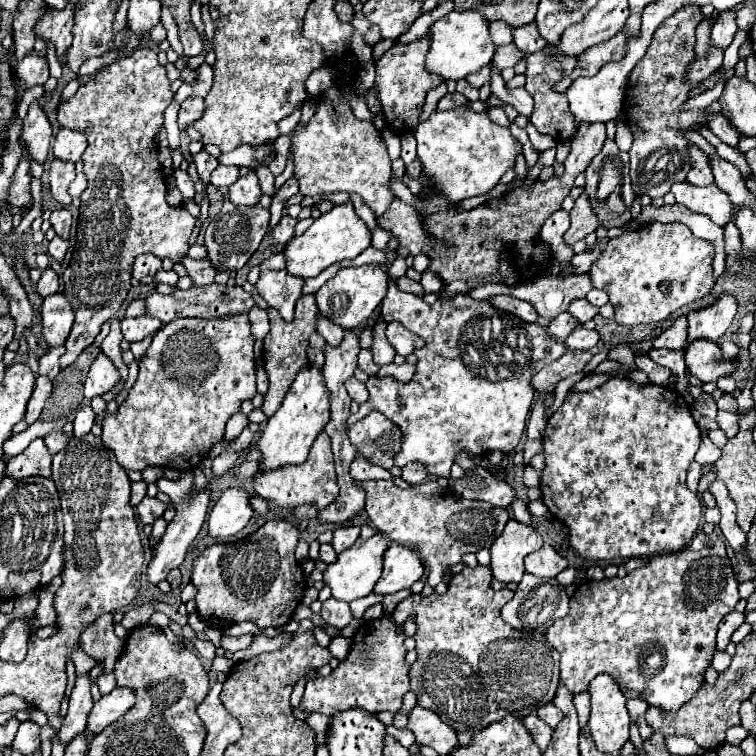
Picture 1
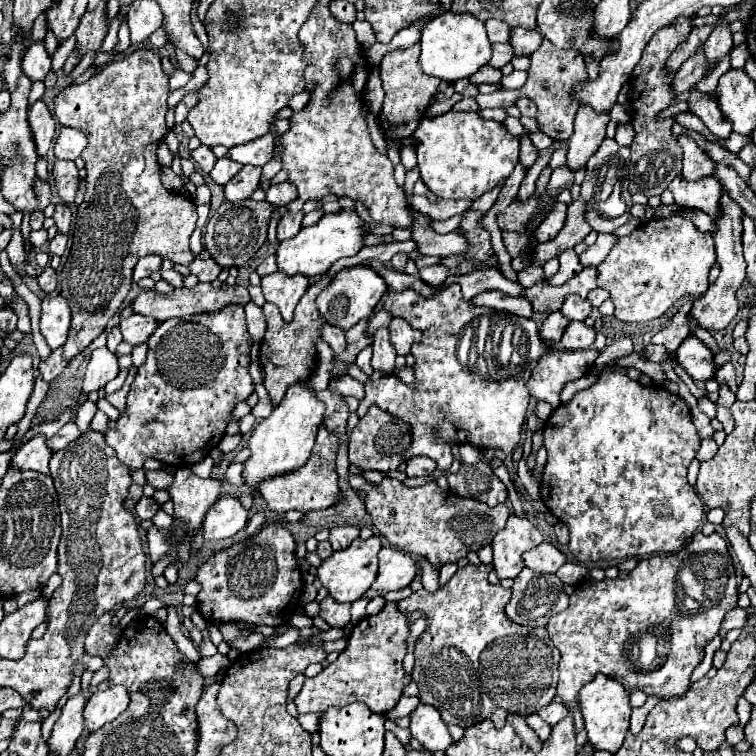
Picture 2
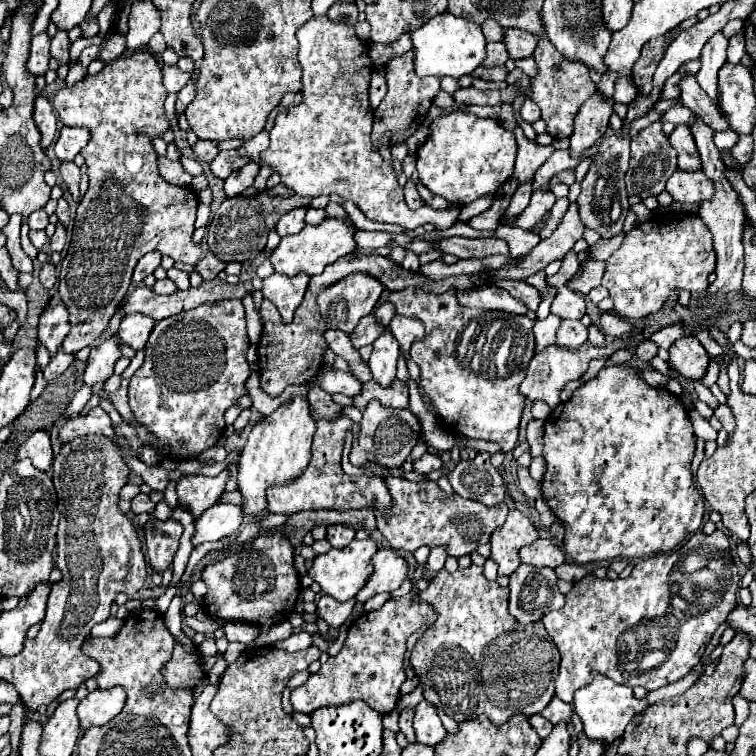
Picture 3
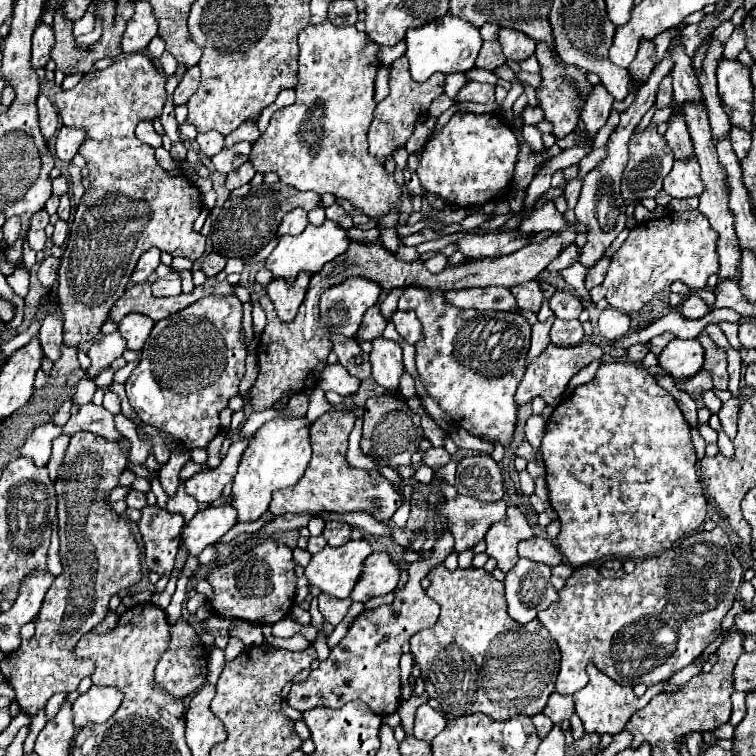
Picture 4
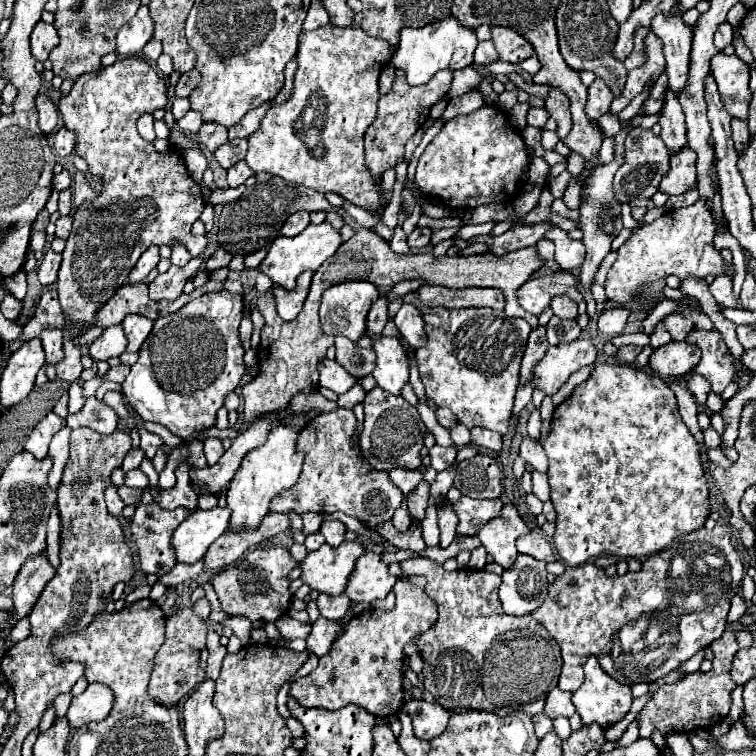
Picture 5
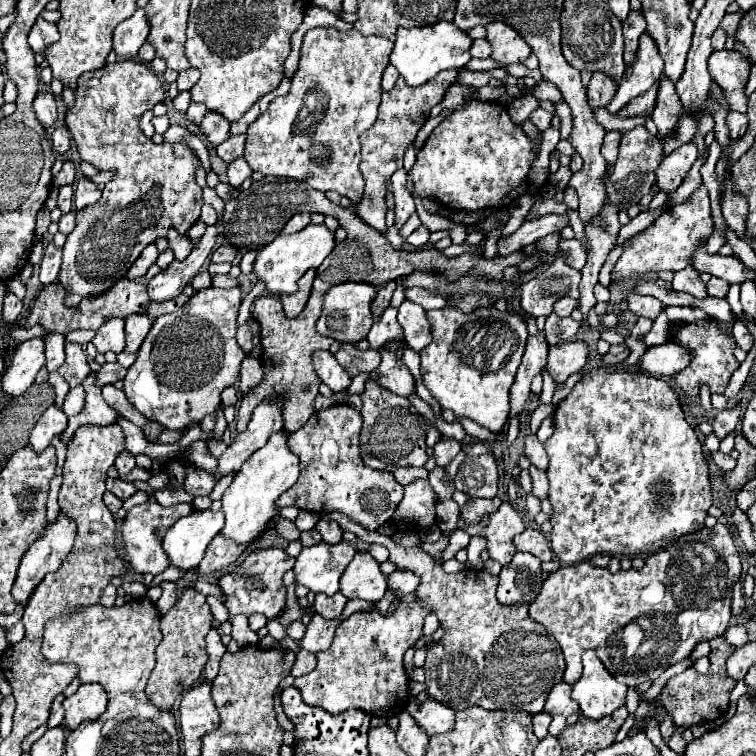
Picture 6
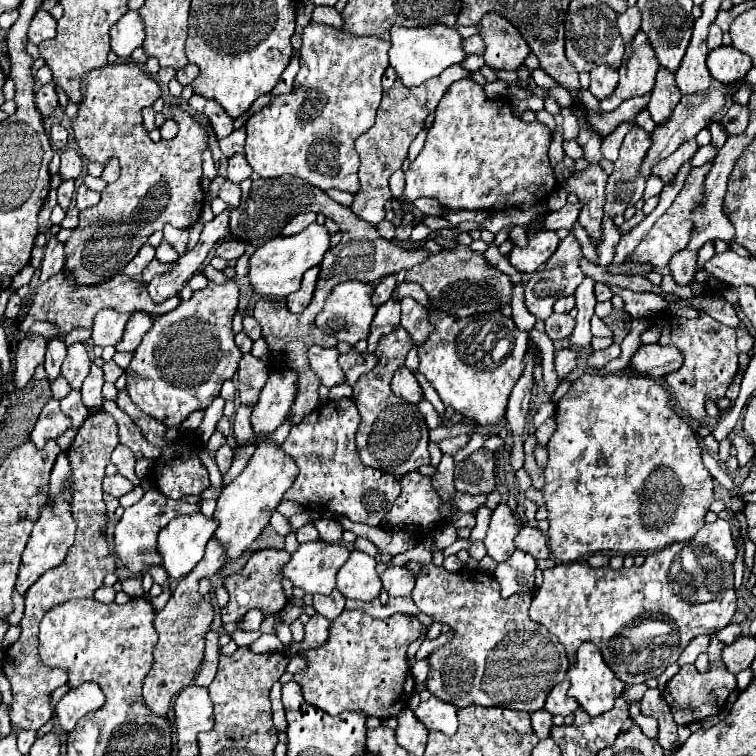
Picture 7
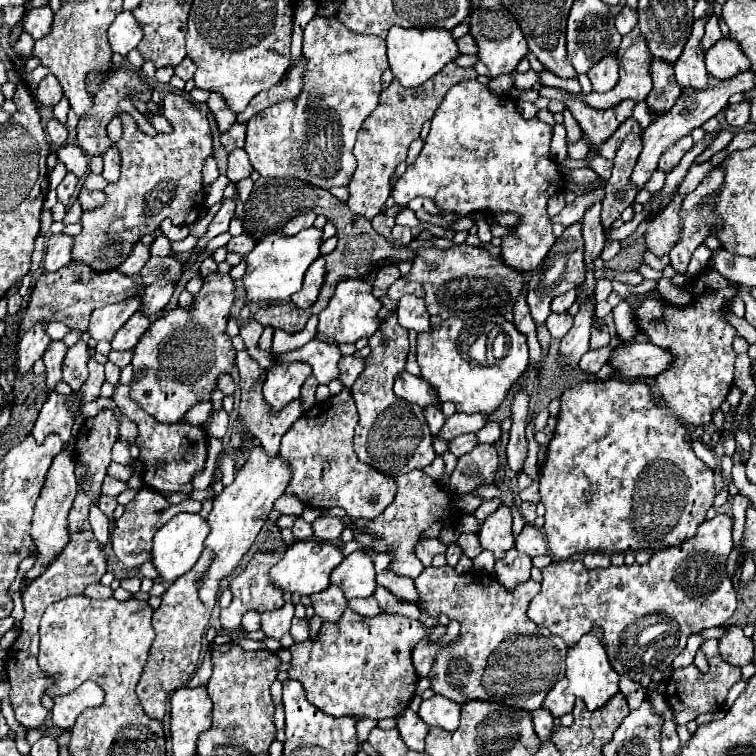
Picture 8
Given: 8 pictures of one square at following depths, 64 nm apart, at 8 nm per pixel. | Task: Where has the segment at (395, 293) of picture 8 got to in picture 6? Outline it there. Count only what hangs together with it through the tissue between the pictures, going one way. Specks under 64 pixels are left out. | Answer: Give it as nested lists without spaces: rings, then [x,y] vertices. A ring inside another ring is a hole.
[[[404,288],[404,296],[416,304],[420,304],[424,310],[432,310],[432,308],[444,308],[446,300],[440,294],[428,292],[424,288]]]

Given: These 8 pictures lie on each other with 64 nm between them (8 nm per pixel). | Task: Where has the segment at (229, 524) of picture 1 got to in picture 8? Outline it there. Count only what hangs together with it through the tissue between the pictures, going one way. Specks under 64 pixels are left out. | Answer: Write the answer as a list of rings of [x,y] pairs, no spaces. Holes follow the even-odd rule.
[[[188,512],[176,514],[156,532],[154,544],[152,544],[152,562],[162,582],[168,582],[168,584],[174,582],[196,564],[196,560],[202,554],[202,544],[204,544],[206,534],[208,534],[208,526],[204,524],[204,518],[200,518],[198,514],[188,514]]]

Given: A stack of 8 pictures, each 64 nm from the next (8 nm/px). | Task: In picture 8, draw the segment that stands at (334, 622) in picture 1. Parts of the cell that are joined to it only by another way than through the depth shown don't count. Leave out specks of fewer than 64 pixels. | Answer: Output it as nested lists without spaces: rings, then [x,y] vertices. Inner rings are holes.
[[[330,584],[324,592],[320,594],[312,594],[310,596],[314,612],[324,620],[324,622],[338,622],[340,616],[344,614],[344,610],[348,608],[348,600],[344,598],[344,594],[340,592],[338,586]]]

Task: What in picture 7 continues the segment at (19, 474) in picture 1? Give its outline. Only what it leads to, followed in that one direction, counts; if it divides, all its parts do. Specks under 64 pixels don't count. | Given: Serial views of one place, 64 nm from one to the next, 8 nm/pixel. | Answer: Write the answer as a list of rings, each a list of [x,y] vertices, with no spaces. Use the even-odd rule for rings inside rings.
[[[50,398],[48,404],[40,412],[40,418],[30,434],[30,440],[38,448],[42,448],[50,438],[62,436],[70,426],[72,426],[72,420],[60,410],[60,400]]]

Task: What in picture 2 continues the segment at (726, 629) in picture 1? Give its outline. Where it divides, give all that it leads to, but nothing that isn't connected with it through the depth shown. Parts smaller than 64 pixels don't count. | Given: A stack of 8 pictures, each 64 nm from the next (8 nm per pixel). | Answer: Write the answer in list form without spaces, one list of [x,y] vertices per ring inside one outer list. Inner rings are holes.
[[[732,608],[732,612],[728,612],[728,616],[724,616],[724,622],[722,622],[722,628],[720,628],[720,636],[724,638],[724,634],[732,628],[740,628],[740,630],[746,630],[750,626],[750,616],[744,608]]]

